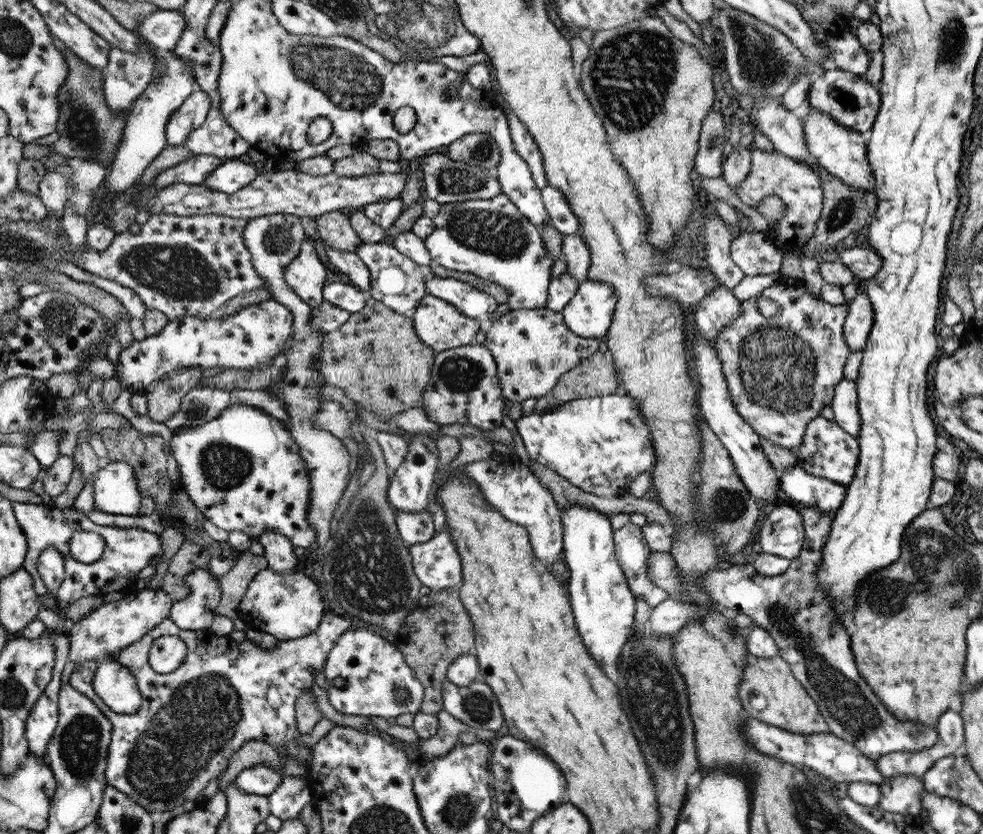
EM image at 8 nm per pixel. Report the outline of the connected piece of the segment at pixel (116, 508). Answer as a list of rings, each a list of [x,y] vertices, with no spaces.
[[[126,462],[103,464],[95,474],[94,506],[100,512],[137,516],[143,498],[136,488],[134,468]]]

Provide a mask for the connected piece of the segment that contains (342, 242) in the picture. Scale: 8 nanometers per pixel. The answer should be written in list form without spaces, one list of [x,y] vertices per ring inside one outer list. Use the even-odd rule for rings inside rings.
[[[330,211],[317,218],[318,232],[324,244],[331,247],[355,252],[363,240],[352,229],[348,216],[342,211]]]

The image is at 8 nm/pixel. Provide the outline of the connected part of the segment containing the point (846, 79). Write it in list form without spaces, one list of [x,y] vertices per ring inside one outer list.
[[[829,67],[821,76],[814,77],[808,90],[808,100],[813,108],[825,112],[844,128],[859,133],[872,130],[881,101],[877,86],[869,84],[861,75],[833,67]]]

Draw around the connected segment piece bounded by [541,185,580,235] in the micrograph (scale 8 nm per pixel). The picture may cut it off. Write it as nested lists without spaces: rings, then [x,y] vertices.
[[[546,185],[541,190],[541,199],[549,214],[549,223],[563,235],[579,232],[580,220],[572,212],[564,194],[556,188]]]

